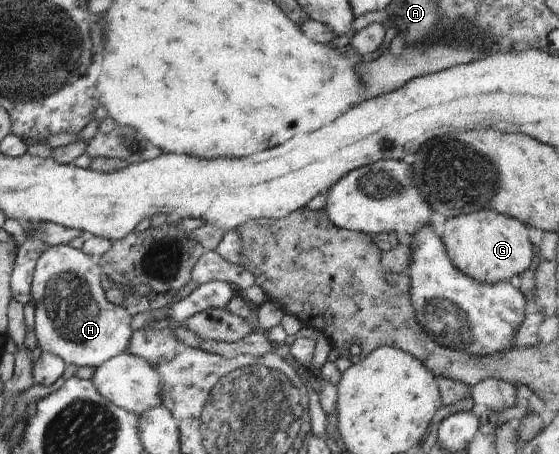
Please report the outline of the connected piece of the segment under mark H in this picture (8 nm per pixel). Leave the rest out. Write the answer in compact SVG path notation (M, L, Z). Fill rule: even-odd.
M68 244L46 247L38 257L31 282L35 310L34 333L43 353L60 357L76 367L99 367L127 351L132 333L132 316L113 305L101 287L104 280L96 260Z

